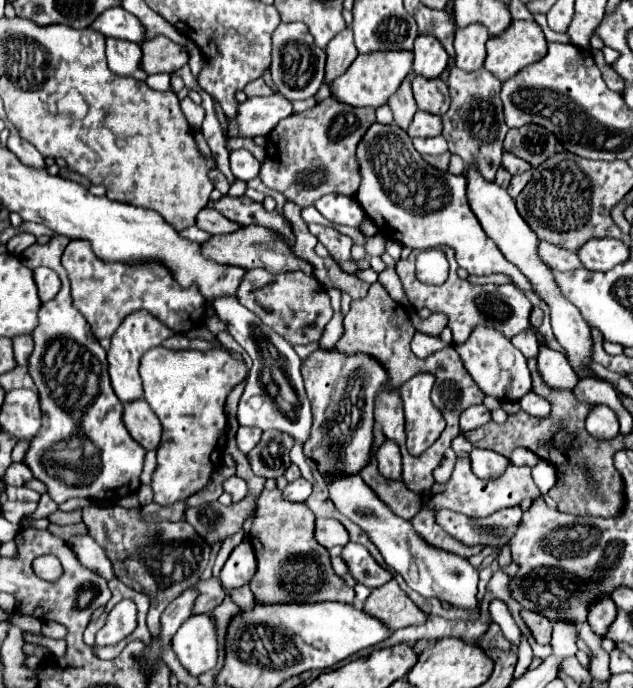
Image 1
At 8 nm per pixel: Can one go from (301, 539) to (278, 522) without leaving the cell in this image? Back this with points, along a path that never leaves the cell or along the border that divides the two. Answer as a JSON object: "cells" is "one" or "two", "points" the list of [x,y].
{"cells":"one","points":[[282,536]]}

